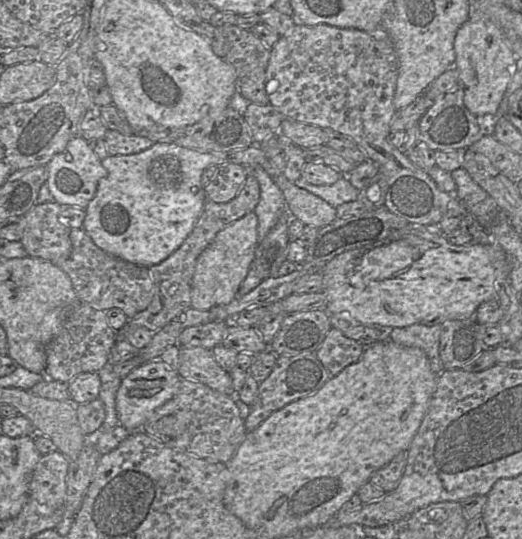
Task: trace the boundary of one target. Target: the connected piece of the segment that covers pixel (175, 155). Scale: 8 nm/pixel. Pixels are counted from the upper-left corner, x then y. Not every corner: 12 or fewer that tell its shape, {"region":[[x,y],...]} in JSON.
{"region":[[155,142],[108,155],[82,229],[151,267],[192,232],[210,165],[262,167],[292,218],[337,219],[260,147],[204,153]]}

